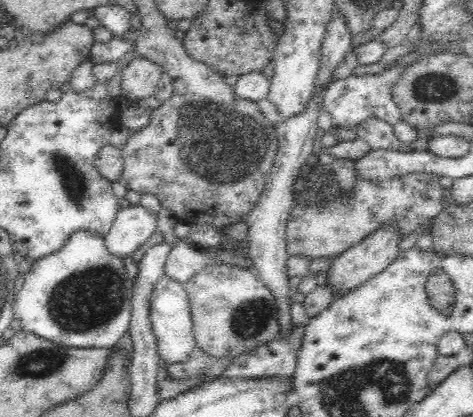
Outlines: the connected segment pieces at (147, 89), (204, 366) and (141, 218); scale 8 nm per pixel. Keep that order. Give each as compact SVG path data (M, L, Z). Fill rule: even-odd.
M134 57L122 70L120 100L146 100L148 95L154 95L163 71L146 57Z
M195 346L190 359L181 364L168 365L166 375L170 378L194 378L197 375L219 376L228 368L230 359L216 359L206 353L204 350Z
M130 204L119 210L110 230L103 236L104 243L112 255L124 259L157 231L156 223L156 216L144 206Z

